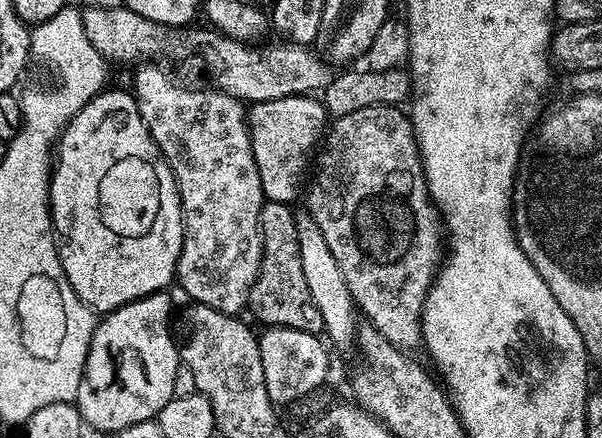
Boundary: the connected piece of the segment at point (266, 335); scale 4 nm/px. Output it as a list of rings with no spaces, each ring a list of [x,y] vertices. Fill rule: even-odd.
[[[276,325],[262,331],[264,333],[258,334],[261,368],[265,371],[265,391],[269,391],[272,403],[279,407],[290,406],[291,402],[312,393],[324,384],[322,381],[327,377],[327,368],[330,367],[331,361],[327,358],[328,346],[322,336]]]

